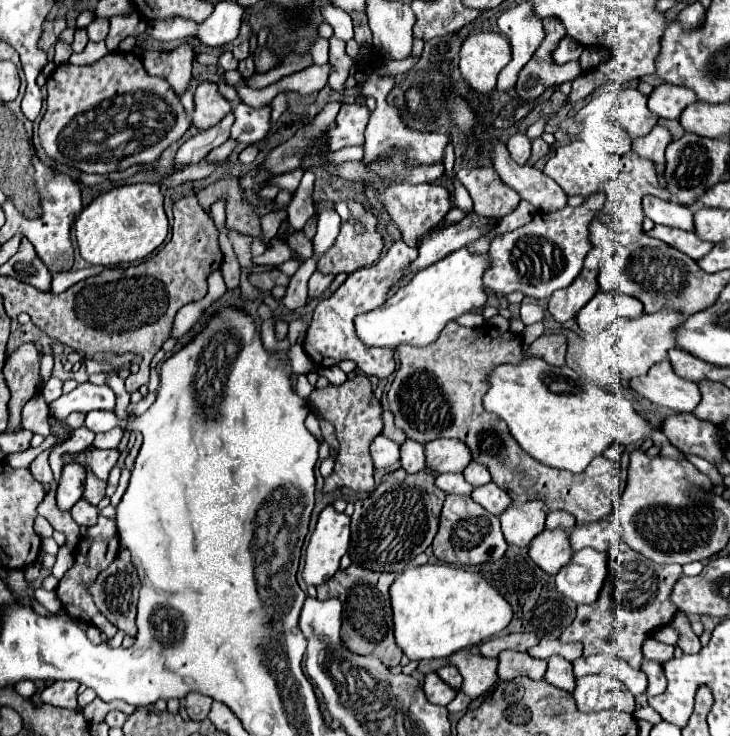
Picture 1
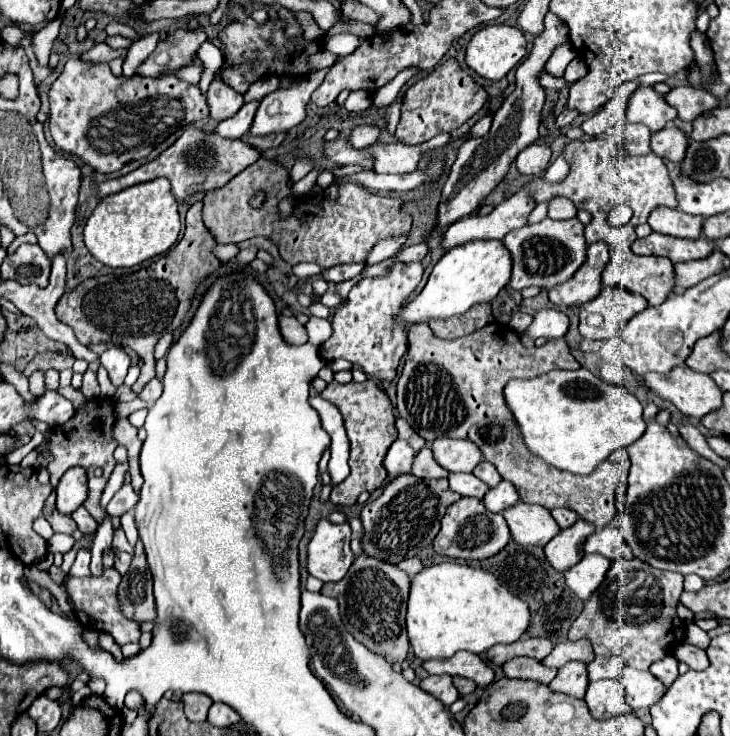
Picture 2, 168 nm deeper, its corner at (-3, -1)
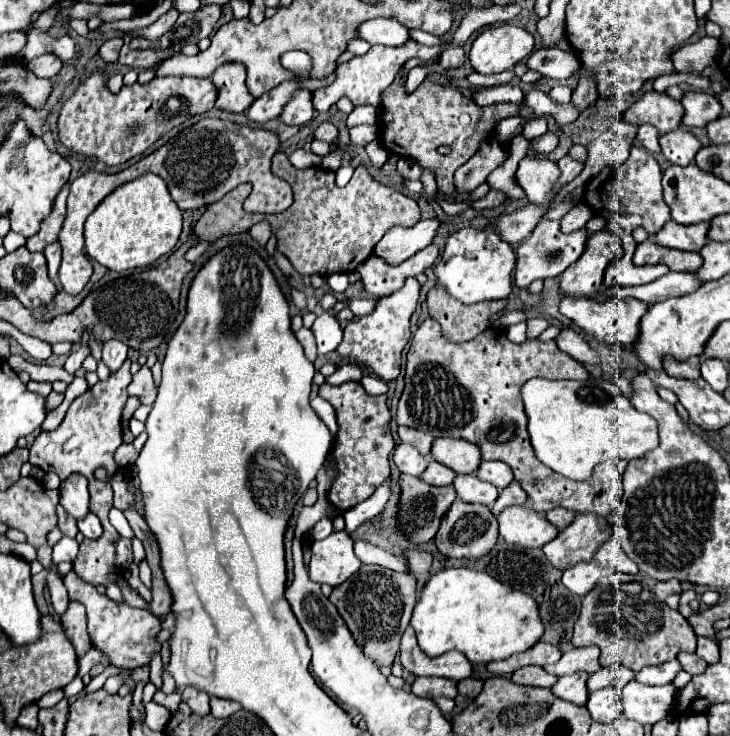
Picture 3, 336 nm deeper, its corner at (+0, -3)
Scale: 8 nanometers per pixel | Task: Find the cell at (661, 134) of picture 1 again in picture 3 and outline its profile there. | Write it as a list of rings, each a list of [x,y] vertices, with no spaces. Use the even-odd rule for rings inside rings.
[[[680,128],[660,136],[660,146],[664,158],[676,166],[688,166],[694,160],[696,152],[702,148],[702,144],[692,132]]]

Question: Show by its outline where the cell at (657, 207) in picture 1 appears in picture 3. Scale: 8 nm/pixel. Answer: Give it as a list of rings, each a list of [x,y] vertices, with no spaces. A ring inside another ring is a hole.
[[[668,220],[664,228],[654,236],[660,246],[676,248],[684,252],[700,252],[708,242],[710,222],[700,222],[698,226],[678,226],[674,220]]]

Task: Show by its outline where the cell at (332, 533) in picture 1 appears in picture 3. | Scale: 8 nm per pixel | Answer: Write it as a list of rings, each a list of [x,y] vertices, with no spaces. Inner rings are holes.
[[[332,532],[324,540],[312,542],[310,580],[328,586],[340,586],[346,582],[362,562],[354,554],[354,540],[348,532]]]

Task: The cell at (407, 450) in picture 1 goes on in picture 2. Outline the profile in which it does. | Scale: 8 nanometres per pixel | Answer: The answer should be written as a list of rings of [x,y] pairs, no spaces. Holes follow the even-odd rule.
[[[425,446],[415,454],[411,474],[419,476],[419,478],[445,478],[449,472],[435,462],[429,446]]]

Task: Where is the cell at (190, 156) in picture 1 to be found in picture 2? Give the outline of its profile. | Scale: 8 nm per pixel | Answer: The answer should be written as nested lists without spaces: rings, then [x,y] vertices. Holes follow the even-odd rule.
[[[259,102],[243,104],[241,110],[239,110],[233,118],[219,122],[217,128],[215,128],[213,132],[219,134],[221,138],[227,138],[227,140],[237,140],[237,138],[241,138],[241,136],[249,130],[249,124],[253,122],[253,116],[255,116],[255,110],[257,110],[257,104],[259,104]]]

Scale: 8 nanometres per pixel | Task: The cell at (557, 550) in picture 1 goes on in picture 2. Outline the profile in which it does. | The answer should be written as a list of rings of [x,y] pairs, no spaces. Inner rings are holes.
[[[577,520],[573,526],[553,536],[543,548],[549,564],[559,572],[565,572],[571,566],[575,566],[583,558],[581,544],[585,542],[585,536],[589,536],[589,532],[595,532],[593,524],[585,520]]]

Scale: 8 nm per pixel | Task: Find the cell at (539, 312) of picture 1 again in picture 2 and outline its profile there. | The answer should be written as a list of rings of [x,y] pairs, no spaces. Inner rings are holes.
[[[543,308],[533,316],[533,322],[525,330],[525,334],[529,334],[529,338],[533,338],[533,340],[539,336],[561,338],[561,336],[565,336],[567,328],[569,328],[569,318],[563,312],[559,312],[555,308]]]

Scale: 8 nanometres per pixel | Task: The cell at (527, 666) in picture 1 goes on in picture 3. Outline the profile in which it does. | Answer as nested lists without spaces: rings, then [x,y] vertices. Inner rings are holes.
[[[526,666],[522,670],[516,670],[512,674],[512,682],[514,684],[522,684],[522,686],[542,686],[542,688],[552,688],[558,682],[558,676],[548,674],[544,668],[540,666]]]

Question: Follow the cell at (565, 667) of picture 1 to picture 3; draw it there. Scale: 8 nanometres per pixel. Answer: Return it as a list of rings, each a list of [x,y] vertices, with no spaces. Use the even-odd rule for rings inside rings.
[[[570,674],[570,676],[562,676],[550,690],[554,696],[568,700],[572,704],[580,704],[584,706],[588,702],[588,688],[586,688],[586,680],[588,674]]]

